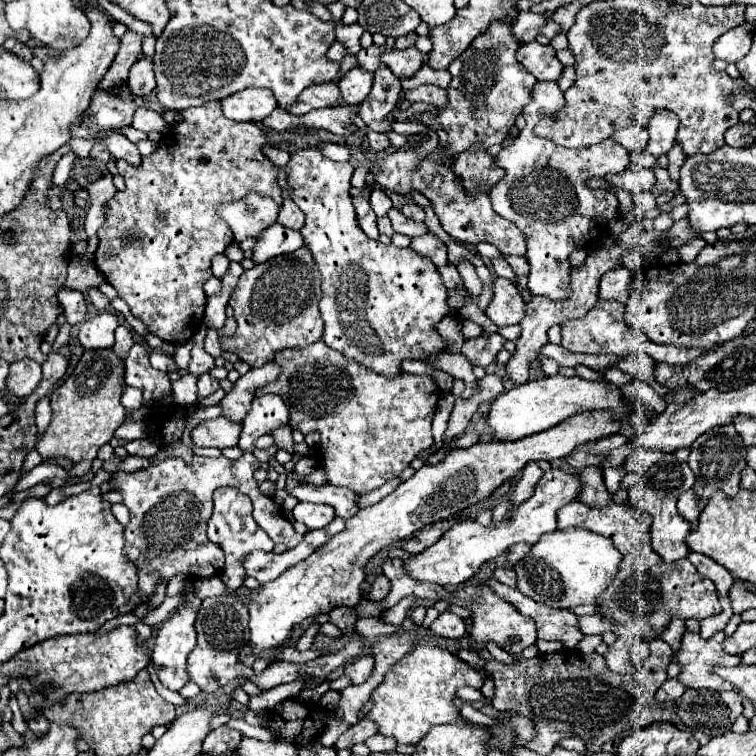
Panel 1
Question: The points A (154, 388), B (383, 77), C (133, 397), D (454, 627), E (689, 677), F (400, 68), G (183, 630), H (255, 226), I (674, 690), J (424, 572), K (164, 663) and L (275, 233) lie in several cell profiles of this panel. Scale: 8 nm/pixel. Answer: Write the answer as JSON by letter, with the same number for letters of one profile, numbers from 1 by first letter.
{"A":1,"B":2,"C":3,"D":4,"E":5,"F":6,"G":7,"H":8,"I":9,"J":10,"K":7,"L":11}

